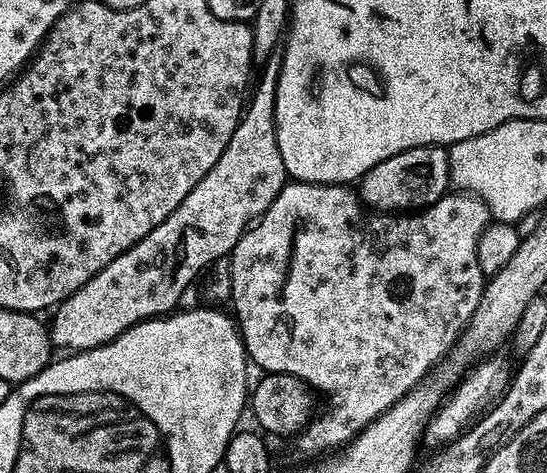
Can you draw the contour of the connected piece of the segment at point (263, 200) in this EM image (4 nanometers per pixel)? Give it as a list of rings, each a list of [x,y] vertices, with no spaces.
[[[276,47],[261,65],[260,76],[257,82],[255,79],[241,120],[214,168],[210,168],[210,172],[186,192],[186,200],[178,204],[178,209],[190,216],[196,212],[196,254],[210,254],[213,264],[231,253],[244,231],[264,214],[287,183],[275,126],[277,77],[282,62],[283,49]]]

